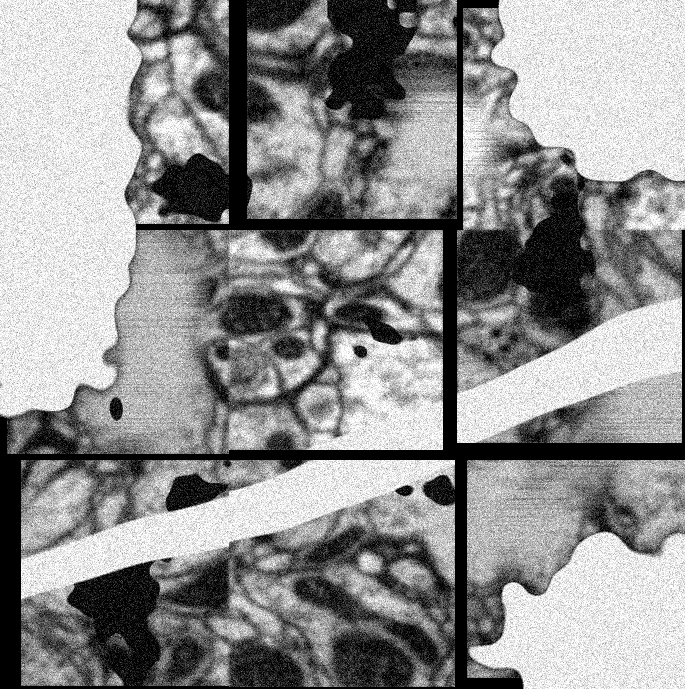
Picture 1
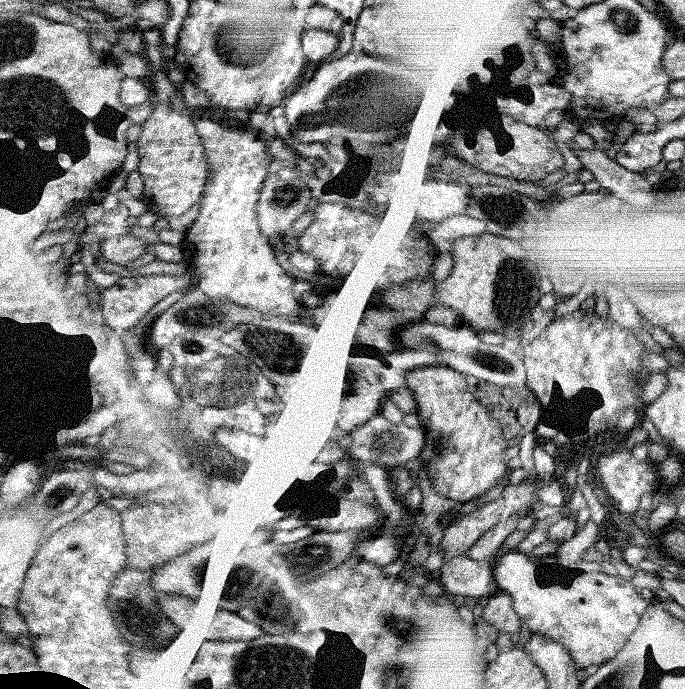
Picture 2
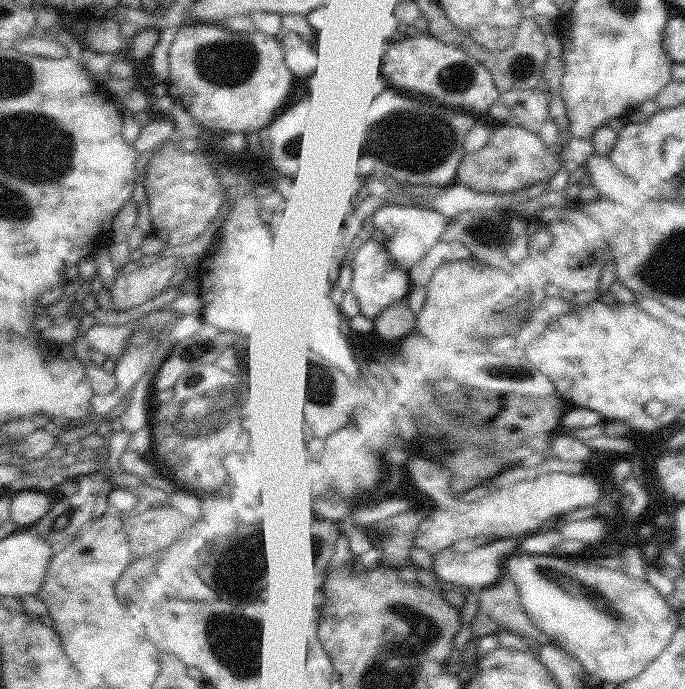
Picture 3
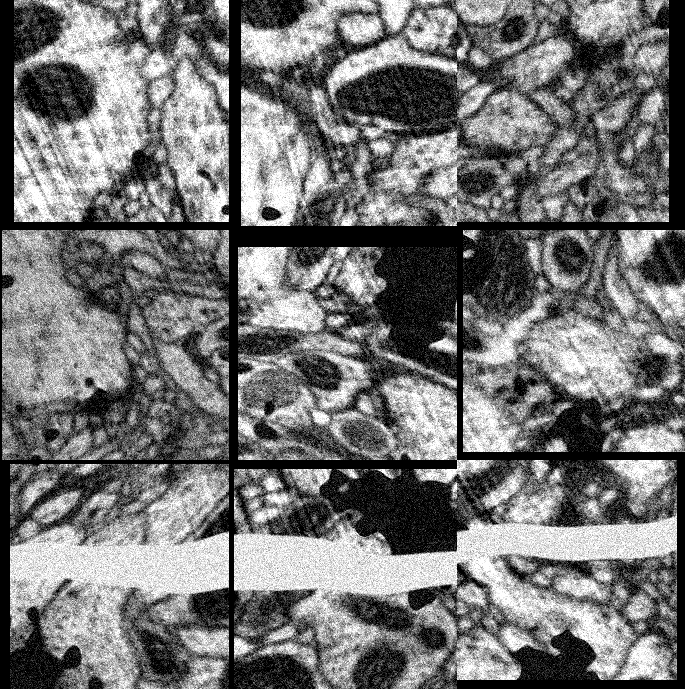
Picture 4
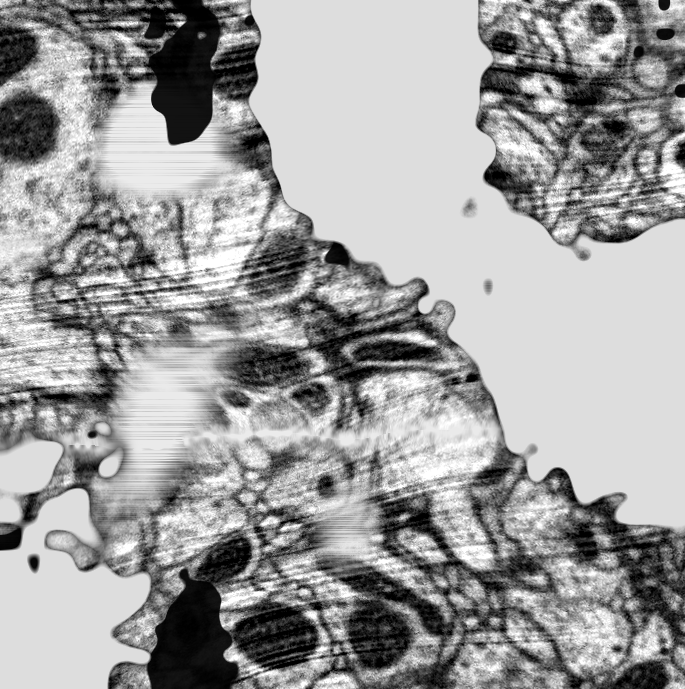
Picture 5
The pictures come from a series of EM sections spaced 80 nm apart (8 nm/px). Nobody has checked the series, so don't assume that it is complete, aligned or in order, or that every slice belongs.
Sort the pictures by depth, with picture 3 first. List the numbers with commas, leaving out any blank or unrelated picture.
3, 2, 4, 5, 1

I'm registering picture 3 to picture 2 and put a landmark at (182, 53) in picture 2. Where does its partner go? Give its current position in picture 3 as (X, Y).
(172, 79)

